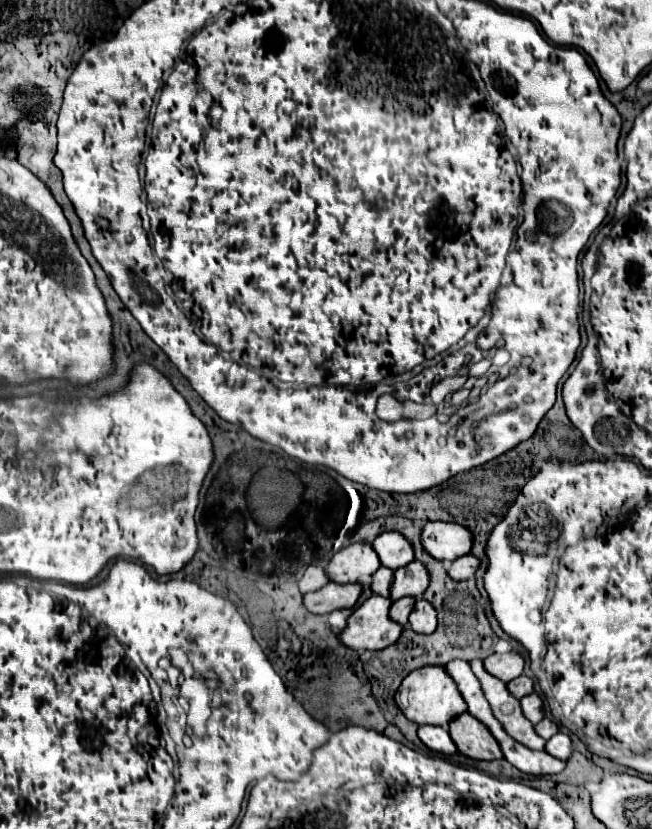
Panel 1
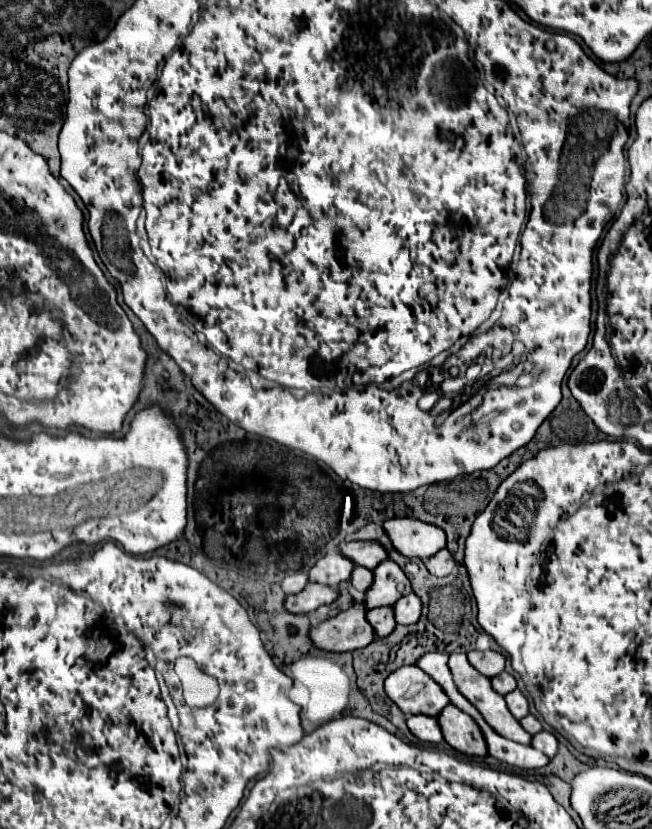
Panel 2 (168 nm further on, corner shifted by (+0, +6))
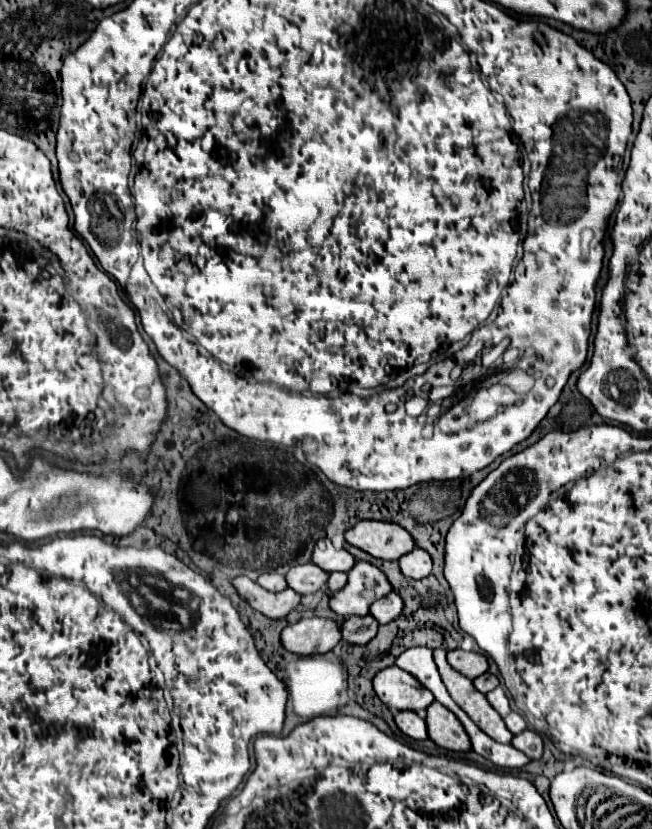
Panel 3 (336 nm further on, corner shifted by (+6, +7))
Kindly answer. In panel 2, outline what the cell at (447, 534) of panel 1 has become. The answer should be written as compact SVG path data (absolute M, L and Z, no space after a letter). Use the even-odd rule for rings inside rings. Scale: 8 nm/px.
M395 517L385 521L383 527L389 533L393 547L401 551L405 557L429 559L447 545L447 535L441 527L419 521L419 519Z

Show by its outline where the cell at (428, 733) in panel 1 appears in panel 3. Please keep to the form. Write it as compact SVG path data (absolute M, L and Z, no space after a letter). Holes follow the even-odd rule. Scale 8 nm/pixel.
M399 710L399 712L395 712L395 724L409 738L415 738L415 740L425 740L427 738L425 720L419 718L417 712L411 712L411 710Z

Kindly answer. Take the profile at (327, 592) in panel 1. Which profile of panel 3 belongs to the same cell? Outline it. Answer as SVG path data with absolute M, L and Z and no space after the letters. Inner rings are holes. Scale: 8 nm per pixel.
M245 576L231 578L231 584L253 610L261 612L267 618L285 618L293 608L299 606L301 600L301 596L295 594L295 590L291 588L285 588L283 592L267 592L257 582Z

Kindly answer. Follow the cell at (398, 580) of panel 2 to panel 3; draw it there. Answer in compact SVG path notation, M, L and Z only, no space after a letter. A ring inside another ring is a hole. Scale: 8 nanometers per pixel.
M355 562L347 578L347 586L329 600L329 608L339 616L365 616L375 598L391 592L385 574L369 562Z

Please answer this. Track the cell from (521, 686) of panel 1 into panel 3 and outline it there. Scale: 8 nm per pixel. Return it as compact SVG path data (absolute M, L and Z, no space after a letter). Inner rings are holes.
M481 674L481 676L477 676L475 680L473 680L473 686L481 692L481 694L487 694L487 692L491 692L493 688L497 688L499 686L499 680L497 680L497 676L493 676L493 674Z

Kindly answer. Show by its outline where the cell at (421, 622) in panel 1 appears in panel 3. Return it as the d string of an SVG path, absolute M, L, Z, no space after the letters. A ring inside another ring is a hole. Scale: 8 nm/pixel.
M389 592L387 596L375 600L371 606L369 606L369 612L371 616L379 622L379 624L389 624L393 618L397 618L403 610L403 602L401 598L395 594L395 592Z

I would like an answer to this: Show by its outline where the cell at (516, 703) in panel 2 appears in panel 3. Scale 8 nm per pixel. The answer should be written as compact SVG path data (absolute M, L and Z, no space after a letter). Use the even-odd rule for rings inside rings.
M495 688L495 690L487 692L485 698L489 700L489 704L491 704L491 706L501 714L501 716L507 716L507 714L511 712L511 708L509 708L509 700L507 700L503 688Z

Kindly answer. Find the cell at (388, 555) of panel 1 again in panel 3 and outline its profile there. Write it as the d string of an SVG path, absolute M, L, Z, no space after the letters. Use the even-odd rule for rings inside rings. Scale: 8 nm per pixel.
M323 538L315 544L311 562L325 572L347 572L355 564L355 558L347 550L337 550L329 538Z

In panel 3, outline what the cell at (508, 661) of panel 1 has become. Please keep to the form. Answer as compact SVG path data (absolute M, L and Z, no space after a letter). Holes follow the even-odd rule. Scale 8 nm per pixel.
M461 648L455 650L447 650L447 662L451 664L451 668L455 668L457 672L461 672L467 678L477 678L479 674L487 672L489 664L487 658L483 654L477 652L465 652Z

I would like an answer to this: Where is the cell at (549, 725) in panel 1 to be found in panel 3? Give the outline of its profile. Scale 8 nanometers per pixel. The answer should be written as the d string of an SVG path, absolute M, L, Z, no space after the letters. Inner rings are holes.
M509 712L505 718L503 718L503 722L505 722L505 726L507 726L507 730L511 730L513 734L519 734L519 732L523 732L527 726L525 726L525 720L517 714L517 712Z

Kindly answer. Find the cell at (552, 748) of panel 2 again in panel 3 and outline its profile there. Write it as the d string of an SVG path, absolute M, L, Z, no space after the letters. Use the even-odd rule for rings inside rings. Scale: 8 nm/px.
M523 730L515 734L511 740L511 746L521 750L531 760L539 760L543 754L543 740L539 734L535 734L535 730Z

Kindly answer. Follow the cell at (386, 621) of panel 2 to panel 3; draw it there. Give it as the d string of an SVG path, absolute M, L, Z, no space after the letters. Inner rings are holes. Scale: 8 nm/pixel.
M369 614L345 618L345 622L341 624L341 642L367 644L371 638L375 638L377 626L379 624L375 624L375 618L371 618Z

